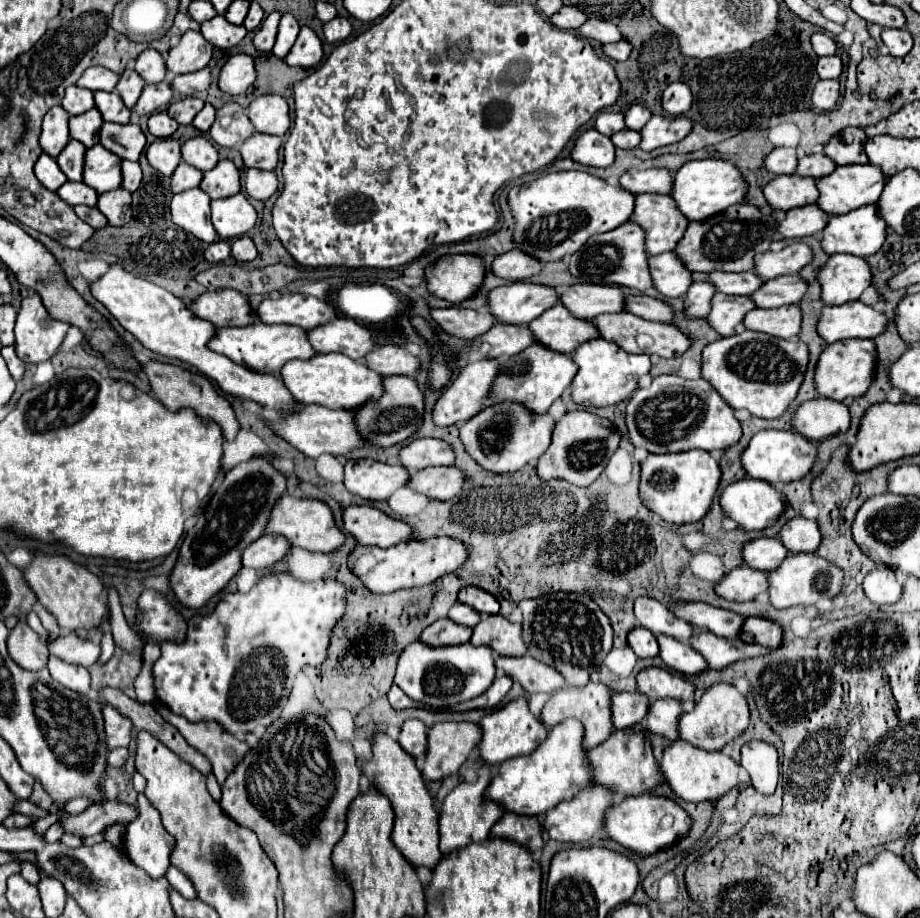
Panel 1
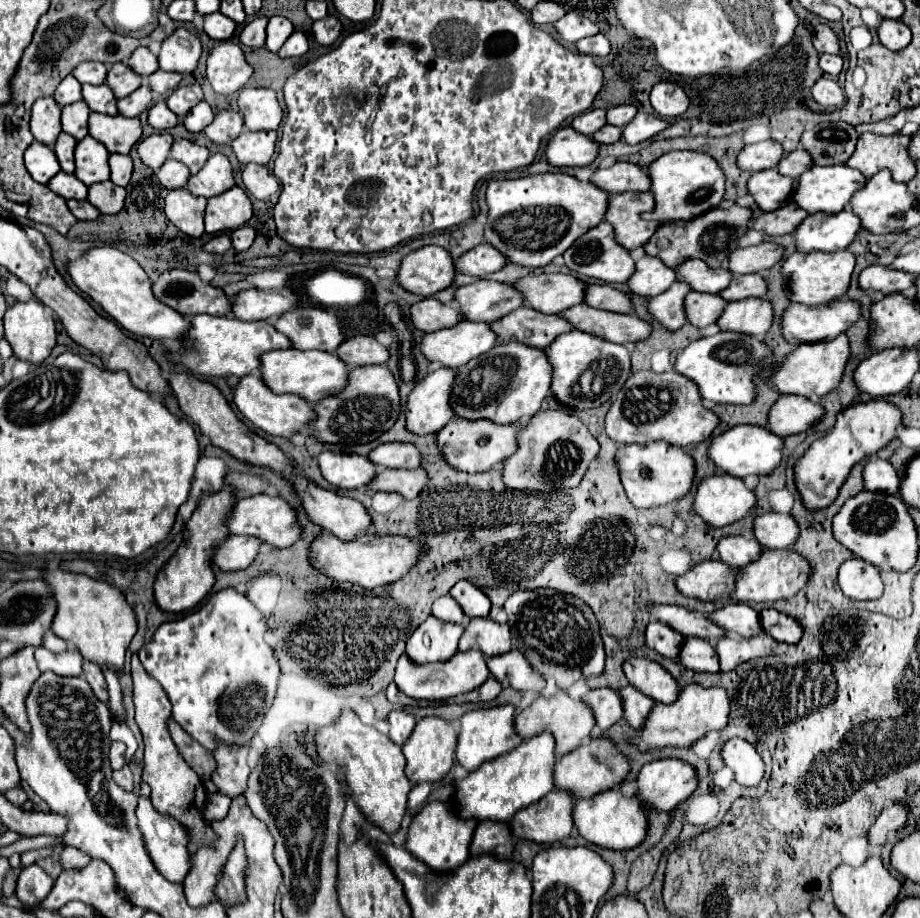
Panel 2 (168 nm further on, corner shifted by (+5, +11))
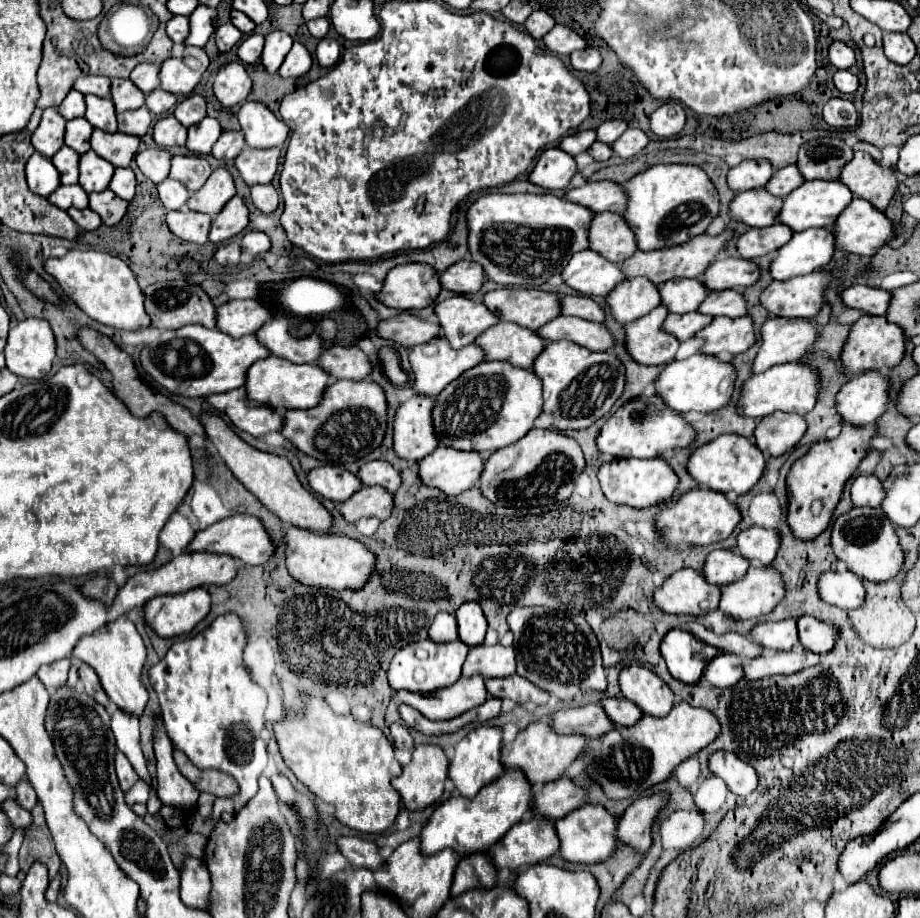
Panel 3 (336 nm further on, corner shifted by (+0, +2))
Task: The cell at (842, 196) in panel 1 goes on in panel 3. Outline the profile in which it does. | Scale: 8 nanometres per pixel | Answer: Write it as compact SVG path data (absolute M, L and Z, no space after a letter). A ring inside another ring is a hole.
M810 180L786 196L786 202L778 214L778 220L790 226L794 232L802 232L808 228L828 228L830 230L834 226L834 220L838 220L838 214L842 214L842 210L850 204L852 198L854 194L850 192L850 188L846 188L846 184L840 184L840 180L832 180L832 182Z

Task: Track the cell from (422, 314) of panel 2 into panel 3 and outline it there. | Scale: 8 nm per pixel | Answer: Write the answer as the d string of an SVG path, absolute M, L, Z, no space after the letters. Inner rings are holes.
M402 312L394 318L382 320L378 326L378 334L382 338L390 338L400 346L418 346L426 344L432 338L440 336L440 330L436 322L422 320L420 316L414 316L410 312Z

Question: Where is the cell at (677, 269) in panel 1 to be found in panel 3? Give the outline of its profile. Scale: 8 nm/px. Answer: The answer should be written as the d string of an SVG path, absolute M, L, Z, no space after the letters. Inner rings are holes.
M644 276L626 278L608 294L608 306L614 318L622 324L638 320L660 304L658 286L650 284Z

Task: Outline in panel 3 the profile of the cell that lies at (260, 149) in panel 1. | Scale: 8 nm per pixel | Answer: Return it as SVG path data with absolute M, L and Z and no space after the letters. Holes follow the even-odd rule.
M244 148L236 156L236 168L248 186L268 184L278 170L278 158L280 148L268 148L268 150Z

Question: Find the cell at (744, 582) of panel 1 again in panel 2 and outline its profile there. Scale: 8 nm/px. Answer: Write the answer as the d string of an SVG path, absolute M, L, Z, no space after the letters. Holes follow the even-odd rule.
M703 561L677 577L675 587L685 597L699 601L717 601L731 595L733 577L737 571L737 567L725 567L721 561Z

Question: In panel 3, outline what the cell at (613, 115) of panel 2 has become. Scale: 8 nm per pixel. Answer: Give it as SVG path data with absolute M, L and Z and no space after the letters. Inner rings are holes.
M608 120L604 122L602 126L598 126L598 140L600 142L606 142L606 144L614 144L622 132L628 128L628 122L626 120Z

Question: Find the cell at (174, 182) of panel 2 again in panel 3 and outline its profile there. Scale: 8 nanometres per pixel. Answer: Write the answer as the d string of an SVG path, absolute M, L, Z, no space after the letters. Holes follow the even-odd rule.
M166 178L164 182L158 184L158 194L162 204L168 210L182 210L186 200L188 200L188 190L184 184L178 184L178 180L174 178Z

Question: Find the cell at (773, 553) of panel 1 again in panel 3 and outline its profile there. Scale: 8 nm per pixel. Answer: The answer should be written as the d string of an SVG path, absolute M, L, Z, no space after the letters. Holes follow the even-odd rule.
M712 550L706 558L704 576L712 584L730 584L740 580L750 568L750 560L738 556L736 550Z

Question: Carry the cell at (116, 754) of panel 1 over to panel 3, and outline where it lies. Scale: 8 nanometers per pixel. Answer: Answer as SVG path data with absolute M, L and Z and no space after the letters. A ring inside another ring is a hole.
M116 752L116 774L118 774L118 780L120 780L120 786L122 790L126 792L134 782L136 782L136 772L132 768L132 764L128 762L128 758L122 754L122 752Z

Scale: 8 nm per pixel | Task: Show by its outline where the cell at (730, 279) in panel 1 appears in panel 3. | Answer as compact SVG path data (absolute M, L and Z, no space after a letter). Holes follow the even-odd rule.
M668 280L666 284L658 286L660 296L662 296L662 304L668 306L670 312L692 312L698 310L698 304L702 304L702 300L710 294L706 292L706 286L702 284L702 280Z

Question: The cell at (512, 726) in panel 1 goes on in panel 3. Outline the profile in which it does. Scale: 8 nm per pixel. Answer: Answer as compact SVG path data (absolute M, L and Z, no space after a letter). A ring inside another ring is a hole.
M478 726L474 730L470 730L466 734L466 738L462 738L456 744L456 752L454 758L450 760L450 772L448 776L454 780L456 790L466 796L466 798L474 798L476 792L490 784L492 780L496 780L498 776L504 774L504 766L502 766L502 728L496 726Z

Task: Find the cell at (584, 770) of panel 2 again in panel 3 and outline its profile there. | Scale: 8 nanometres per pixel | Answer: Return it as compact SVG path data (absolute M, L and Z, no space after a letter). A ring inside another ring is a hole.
M562 776L558 780L552 780L550 784L536 788L534 808L538 808L542 816L560 820L562 816L570 814L574 808L584 806L586 796L588 796L586 788L578 786L568 776Z

